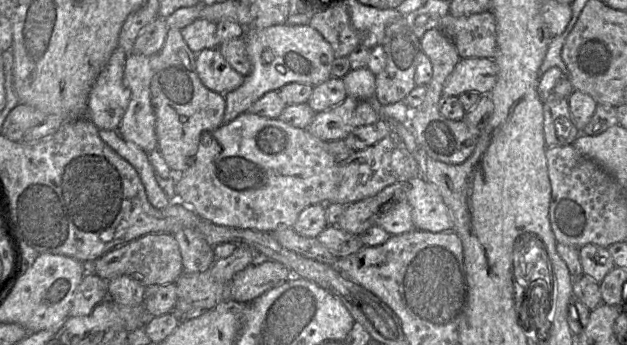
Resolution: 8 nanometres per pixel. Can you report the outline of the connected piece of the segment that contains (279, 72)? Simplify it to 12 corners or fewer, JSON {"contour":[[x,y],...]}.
{"contour":[[310,25],[245,30],[251,71],[224,94],[228,123],[270,91],[331,78]]}

